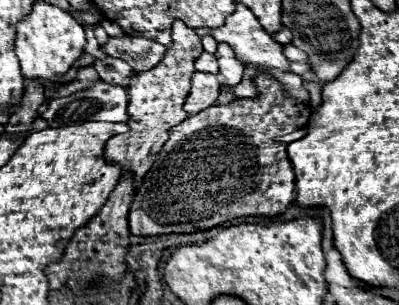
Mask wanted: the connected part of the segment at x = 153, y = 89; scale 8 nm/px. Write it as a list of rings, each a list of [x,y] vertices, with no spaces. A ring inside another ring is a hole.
[[[174,21],[172,23],[172,45],[166,47],[162,61],[150,71],[136,73],[136,77],[132,77],[132,85],[128,85],[130,131],[122,133],[120,137],[108,139],[104,155],[110,163],[118,163],[122,165],[122,169],[132,171],[136,185],[140,185],[142,177],[152,167],[156,153],[168,141],[170,129],[188,117],[188,113],[182,109],[182,103],[190,91],[190,79],[196,71],[194,61],[200,53],[202,53],[202,43],[200,43],[198,33],[192,27],[184,25],[184,21]]]

